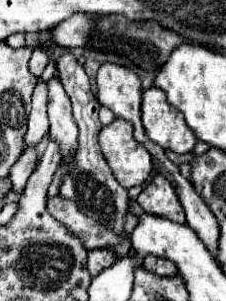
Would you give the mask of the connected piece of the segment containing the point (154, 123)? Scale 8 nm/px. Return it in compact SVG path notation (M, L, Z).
M151 86L143 92L143 128L149 140L159 144L163 150L173 150L177 154L193 152L197 144L195 132L187 126L183 114L173 108L161 88Z

